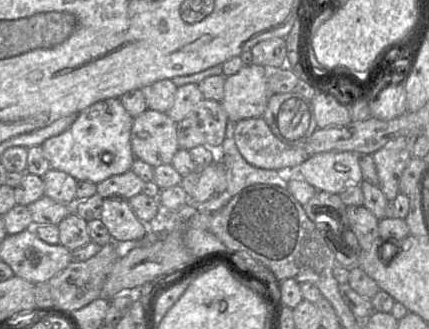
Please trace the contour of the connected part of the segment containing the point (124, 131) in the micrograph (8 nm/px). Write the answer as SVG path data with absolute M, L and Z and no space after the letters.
M118 98L98 101L80 112L67 130L48 138L41 147L51 168L67 173L77 181L98 184L131 170L135 159L130 140L133 118Z

